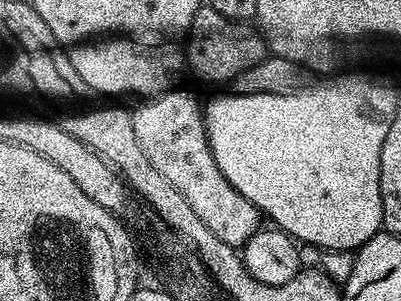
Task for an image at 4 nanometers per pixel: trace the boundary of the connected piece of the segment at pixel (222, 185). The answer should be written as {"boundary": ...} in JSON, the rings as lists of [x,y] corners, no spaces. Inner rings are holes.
{"boundary":[[[169,88],[163,94],[149,97],[141,101],[144,103],[137,110],[131,111],[134,132],[138,132],[138,144],[142,144],[146,156],[150,156],[150,164],[154,164],[154,168],[158,168],[158,172],[162,172],[162,176],[166,176],[166,180],[170,180],[170,184],[174,184],[174,188],[178,188],[182,196],[186,196],[190,208],[198,212],[198,217],[214,231],[214,236],[226,240],[226,244],[243,248],[256,235],[256,231],[261,229],[260,210],[254,204],[250,204],[250,200],[246,200],[242,192],[235,190],[218,168],[214,152],[208,143],[208,129],[204,123],[202,102],[199,102],[190,91],[176,89]]]}

